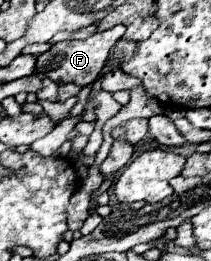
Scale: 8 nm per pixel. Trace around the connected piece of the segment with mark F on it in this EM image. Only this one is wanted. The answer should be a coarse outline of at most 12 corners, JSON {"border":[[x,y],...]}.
{"border":[[126,26],[54,44],[36,60],[56,84],[92,84]]}

